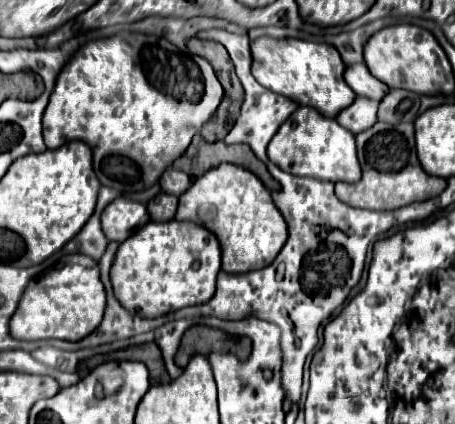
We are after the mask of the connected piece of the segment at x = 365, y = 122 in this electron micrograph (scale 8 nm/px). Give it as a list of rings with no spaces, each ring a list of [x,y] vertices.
[[[356,96],[354,104],[344,108],[336,120],[340,126],[348,128],[352,134],[360,134],[360,132],[372,128],[372,124],[376,122],[376,110],[378,110],[376,100]]]

